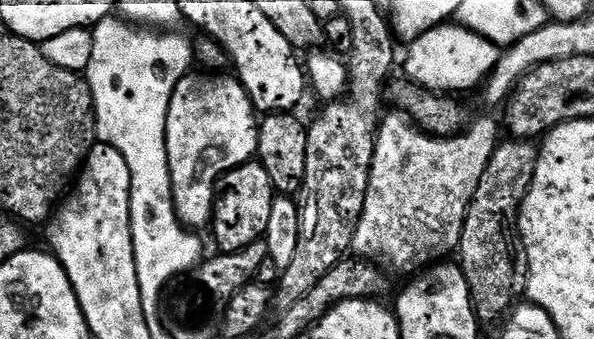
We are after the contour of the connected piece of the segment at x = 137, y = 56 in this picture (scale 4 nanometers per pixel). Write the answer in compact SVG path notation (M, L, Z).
M109 17L91 28L94 53L86 72L96 106L96 138L126 157L130 165L130 221L138 285L149 321L160 313L166 288L177 277L200 266L206 252L199 234L189 233L176 216L170 165L166 153L166 121L178 81L189 74L194 47L180 33L161 33Z

